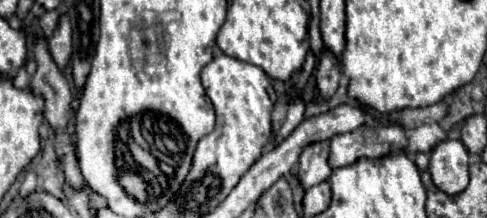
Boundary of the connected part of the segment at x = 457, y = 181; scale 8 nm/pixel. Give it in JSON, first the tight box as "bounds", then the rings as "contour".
{"bounds":[430,140,468,194],"contour":[[[460,140],[438,142],[430,154],[434,184],[446,194],[458,194],[468,186],[468,150]]]}

